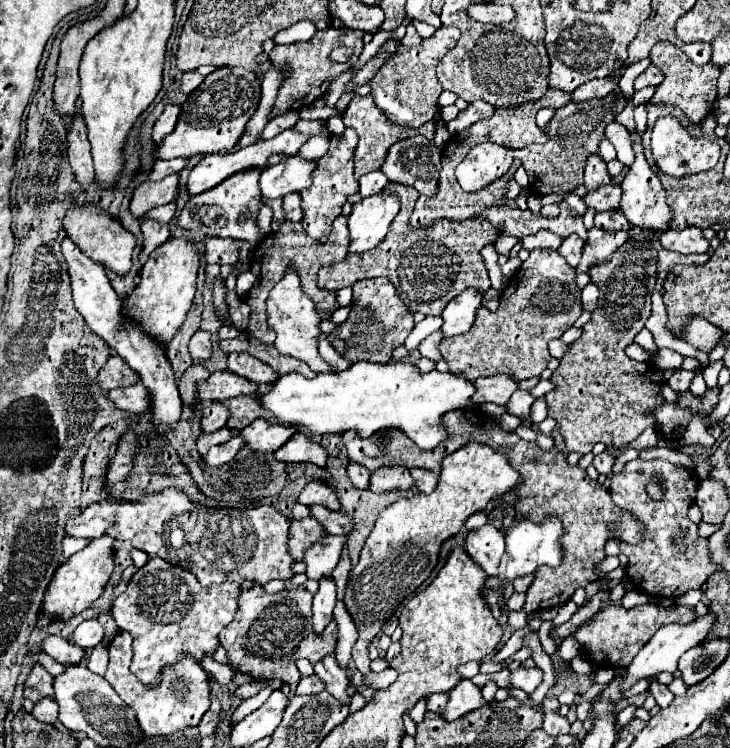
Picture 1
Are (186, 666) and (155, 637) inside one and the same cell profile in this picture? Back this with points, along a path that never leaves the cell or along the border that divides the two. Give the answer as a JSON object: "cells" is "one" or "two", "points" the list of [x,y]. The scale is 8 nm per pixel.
{"cells":"two","points":[[147,684],[155,685],[159,683],[162,669],[168,665],[173,665],[184,653],[192,656],[199,662]]}

